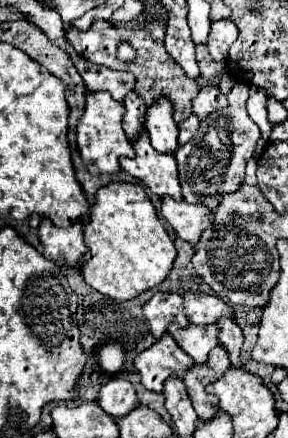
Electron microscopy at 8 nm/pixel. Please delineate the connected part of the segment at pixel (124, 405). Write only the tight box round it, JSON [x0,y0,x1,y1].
[98,377,140,419]

